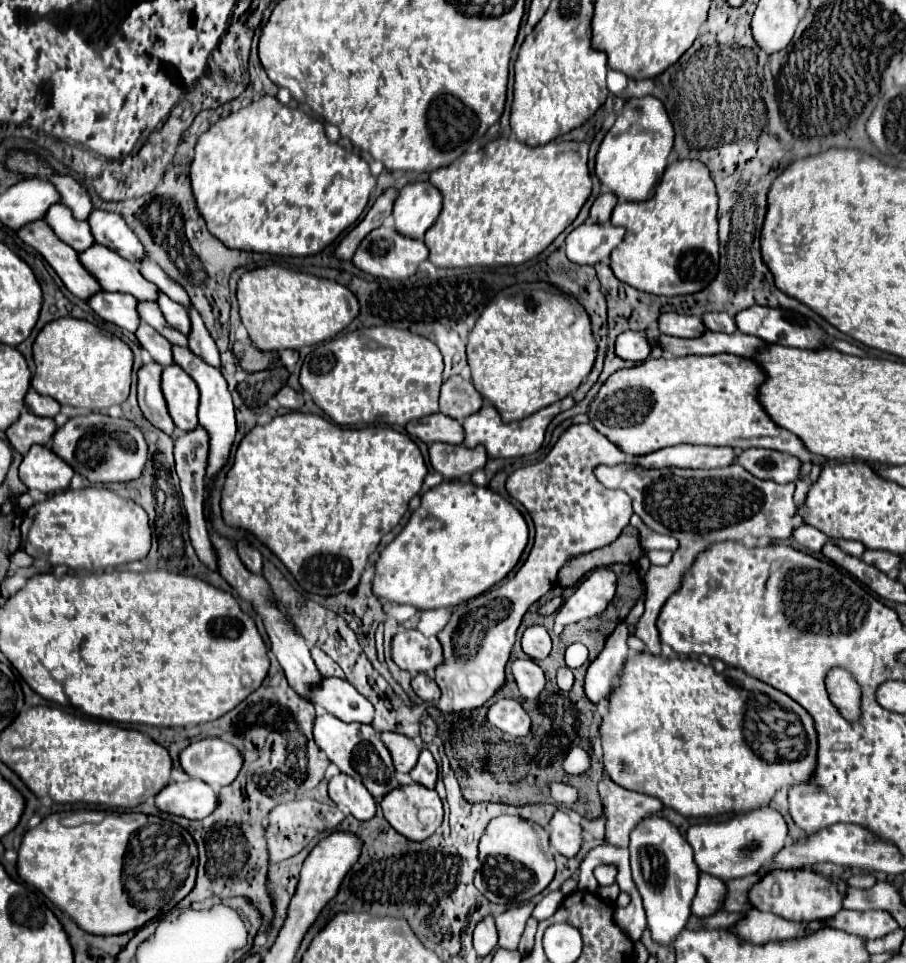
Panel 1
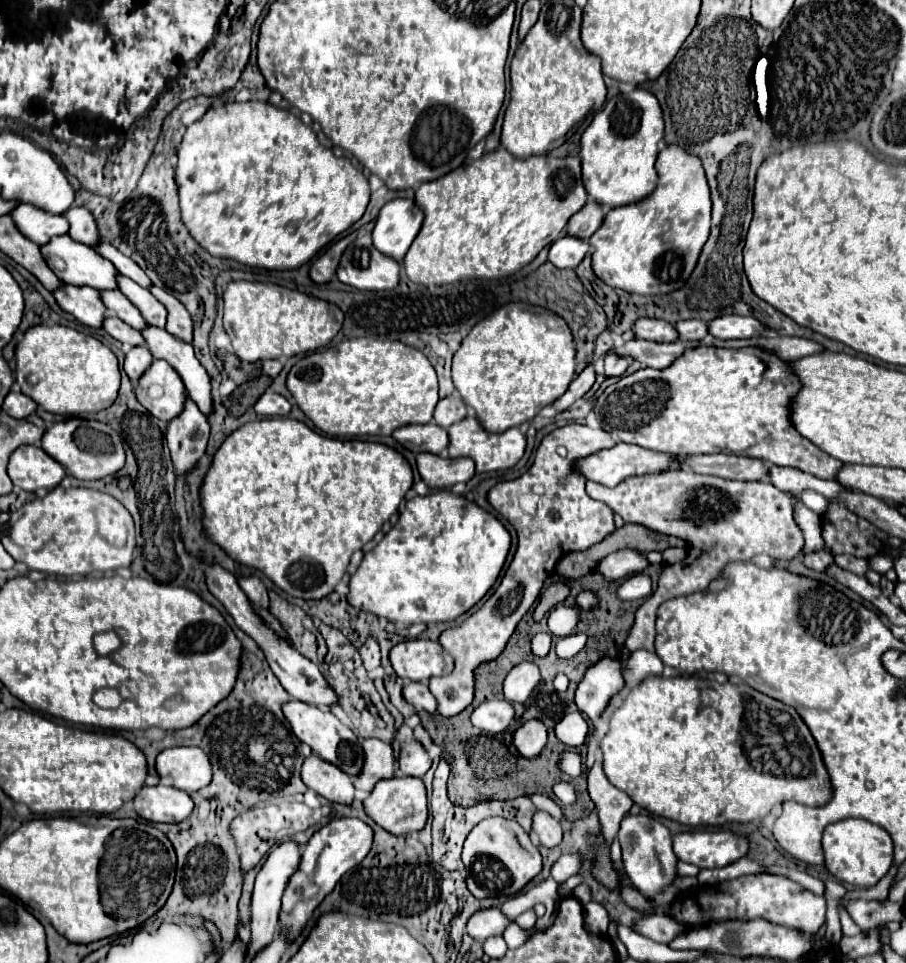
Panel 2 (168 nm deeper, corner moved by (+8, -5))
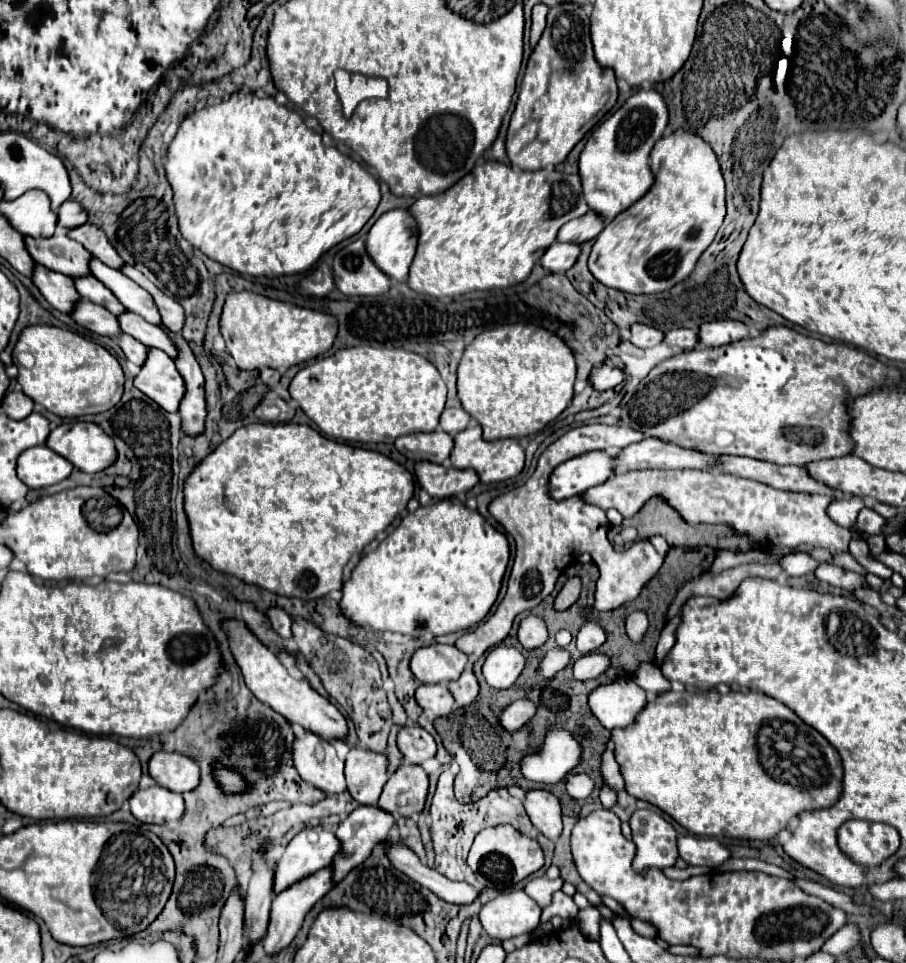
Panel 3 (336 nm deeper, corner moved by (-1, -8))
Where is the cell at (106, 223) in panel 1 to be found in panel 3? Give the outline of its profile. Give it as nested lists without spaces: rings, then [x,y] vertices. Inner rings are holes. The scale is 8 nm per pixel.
[[[66,200],[66,204],[60,206],[60,210],[58,210],[58,226],[62,226],[64,230],[80,228],[86,222],[88,222],[86,210],[78,202]]]

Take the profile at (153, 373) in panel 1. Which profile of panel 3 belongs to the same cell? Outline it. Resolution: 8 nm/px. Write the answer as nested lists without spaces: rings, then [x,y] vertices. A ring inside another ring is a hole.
[[[120,334],[120,348],[124,350],[126,358],[128,358],[130,362],[134,362],[138,368],[146,362],[146,352],[148,352],[148,346],[144,346],[142,342],[134,340],[132,336]]]

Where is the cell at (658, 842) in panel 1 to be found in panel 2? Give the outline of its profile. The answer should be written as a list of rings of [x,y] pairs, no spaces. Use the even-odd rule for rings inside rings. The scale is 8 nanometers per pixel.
[[[627,815],[621,821],[619,841],[621,841],[621,849],[623,849],[625,871],[643,897],[653,897],[665,885],[671,885],[673,877],[677,875],[677,871],[675,871],[677,857],[671,849],[671,833],[663,823],[659,823],[657,819],[653,819],[649,815]]]

